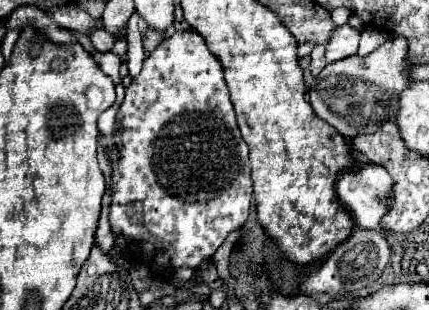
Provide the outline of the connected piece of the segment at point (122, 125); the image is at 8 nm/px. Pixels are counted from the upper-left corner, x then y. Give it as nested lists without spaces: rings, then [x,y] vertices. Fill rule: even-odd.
[[[177,31],[169,35],[145,59],[141,73],[125,91],[113,135],[103,137],[101,145],[111,165],[111,231],[113,235],[125,237],[137,261],[147,265],[153,273],[197,269],[203,261],[213,257],[231,231],[245,225],[253,197],[247,143],[235,121],[223,67],[197,31]],[[111,147],[117,149],[119,159],[109,155]]]

